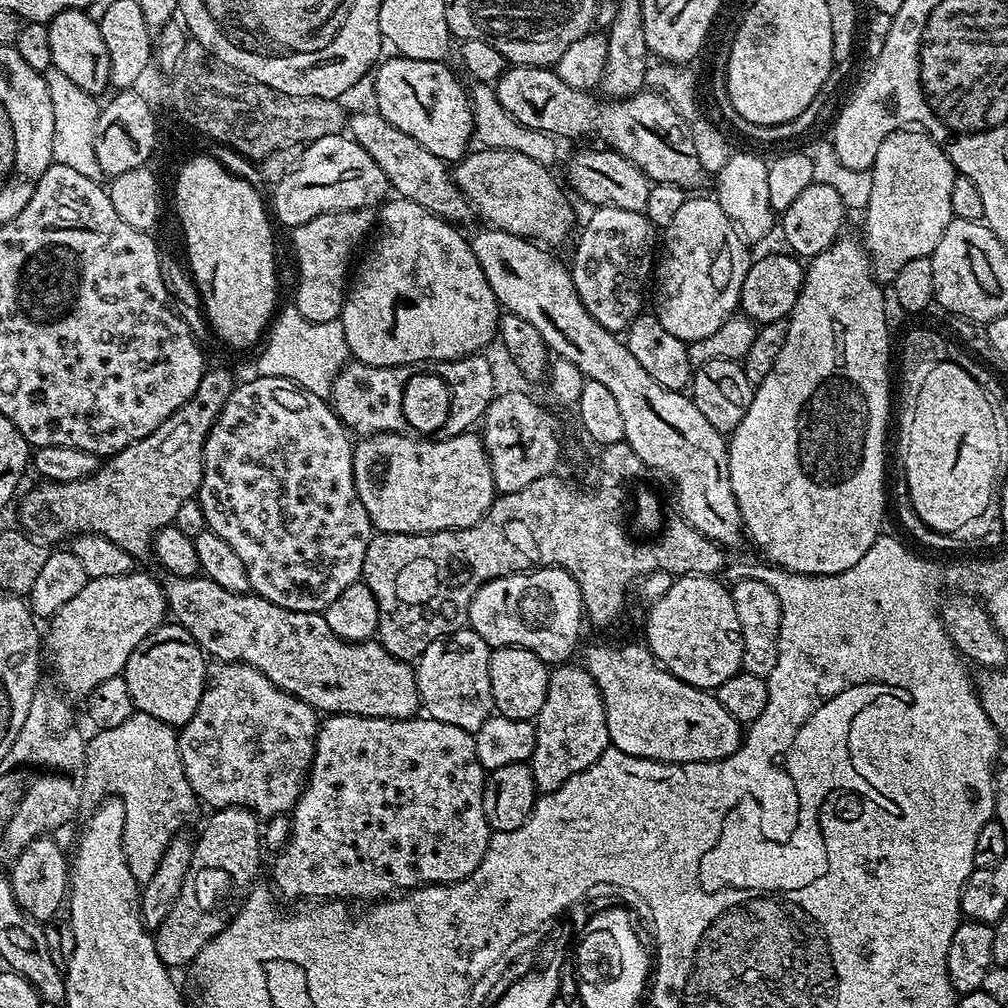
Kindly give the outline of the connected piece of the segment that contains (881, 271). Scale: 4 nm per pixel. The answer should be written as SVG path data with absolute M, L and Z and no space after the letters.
M912 126L900 128L884 139L882 146L878 146L878 154L870 171L873 186L868 207L862 212L862 243L868 249L868 262L873 276L877 281L891 282L898 270L906 266L906 262L914 262L914 258L923 256L931 257L932 251L938 246L946 226L954 219L950 210L950 193L954 190L954 178L958 173L943 148L927 132Z

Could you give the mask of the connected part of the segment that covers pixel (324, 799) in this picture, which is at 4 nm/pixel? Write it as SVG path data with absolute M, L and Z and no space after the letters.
M328 714L319 721L312 767L304 791L296 799L296 807L290 813L292 833L289 834L284 849L277 854L276 861L272 864L270 884L277 897L285 896L288 900L296 900L299 896L316 896L315 898L320 900L379 902L401 890L411 890L425 884L453 884L474 874L474 870L478 870L488 849L490 829L486 822L486 814L482 810L486 770L478 762L476 737L473 733L462 730L458 726L450 726L446 722L438 722L431 718L420 719L391 720L373 716Z

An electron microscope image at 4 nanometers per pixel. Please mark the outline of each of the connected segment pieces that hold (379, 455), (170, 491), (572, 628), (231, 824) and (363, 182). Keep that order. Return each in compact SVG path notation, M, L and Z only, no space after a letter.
M469 430L448 440L421 438L404 432L379 432L355 441L352 450L354 486L376 532L401 532L411 536L444 532L447 528L472 528L488 512L497 495L483 439Z
M209 367L198 382L198 390L180 409L158 430L154 430L146 438L126 446L115 456L105 459L100 469L93 476L82 478L78 482L40 482L40 485L24 500L24 512L36 520L48 524L48 528L56 536L75 537L77 534L91 533L93 536L110 538L114 546L122 546L133 561L140 562L143 556L152 556L152 538L161 528L171 525L174 514L178 514L178 506L184 500L193 499L200 491L202 482L202 466L204 465L204 443L222 410L224 403L230 398L234 387L234 379L224 368Z
M537 568L523 574L500 576L483 584L474 594L468 607L468 624L471 631L487 642L489 649L525 648L549 666L559 666L573 659L576 639L580 636L580 620L585 619L584 597L578 590L578 582L565 568Z
M229 806L226 808L215 809L211 813L212 817L204 824L204 829L200 832L200 837L195 837L192 845L192 864L188 868L186 878L182 882L182 894L178 894L178 902L174 902L174 910L170 910L170 914L166 914L166 922L162 922L162 926L158 926L154 930L154 939L156 949L158 950L158 958L162 958L162 962L169 970L177 970L176 968L184 968L195 961L196 955L202 950L202 946L206 946L206 942L210 942L212 936L216 936L221 930L228 925L228 921L235 917L243 899L248 895L250 889L257 883L256 875L260 872L260 824L255 812L248 808L238 808Z
M341 134L318 138L307 145L301 151L296 168L290 170L282 182L275 184L271 192L270 208L275 223L285 224L285 229L291 230L310 222L310 218L318 218L318 214L372 208L389 195L390 189L378 162L374 162L374 158L370 158L370 154L366 154L366 150L362 150L351 135Z

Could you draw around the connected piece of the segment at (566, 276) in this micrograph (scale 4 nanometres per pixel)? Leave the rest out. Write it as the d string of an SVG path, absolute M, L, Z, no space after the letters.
M484 226L481 232L471 233L470 243L474 250L474 258L478 258L478 264L482 266L482 272L486 274L486 280L490 282L490 290L494 290L494 298L500 304L505 313L526 318L538 334L542 334L545 348L551 350L559 359L574 362L578 366L581 377L602 382L607 386L610 394L618 402L622 413L622 426L624 438L634 450L634 454L644 463L645 469L661 472L672 479L676 487L675 511L698 534L710 538L716 544L731 550L739 542L740 536L745 535L744 519L738 510L738 502L734 498L734 486L730 486L730 470L728 469L728 440L725 433L714 430L710 421L702 415L702 410L694 406L691 395L683 391L675 392L666 386L658 386L646 370L630 354L627 343L617 333L606 330L582 306L582 298L578 298L578 290L572 281L572 273L563 264L551 256L547 247L531 240L523 240L509 232L503 232L500 228Z

